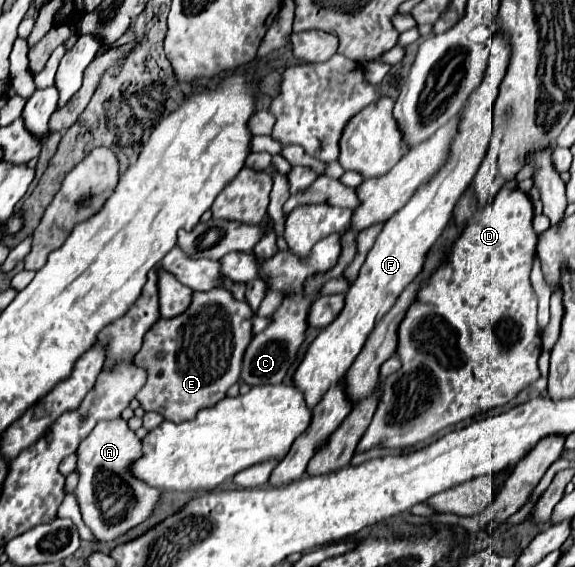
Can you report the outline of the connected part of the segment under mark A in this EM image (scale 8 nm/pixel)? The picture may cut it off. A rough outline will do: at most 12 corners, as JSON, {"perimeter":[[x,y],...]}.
{"perimeter":[[123,418],[79,444],[75,494],[97,540],[151,516],[159,490],[129,474],[141,440]]}

